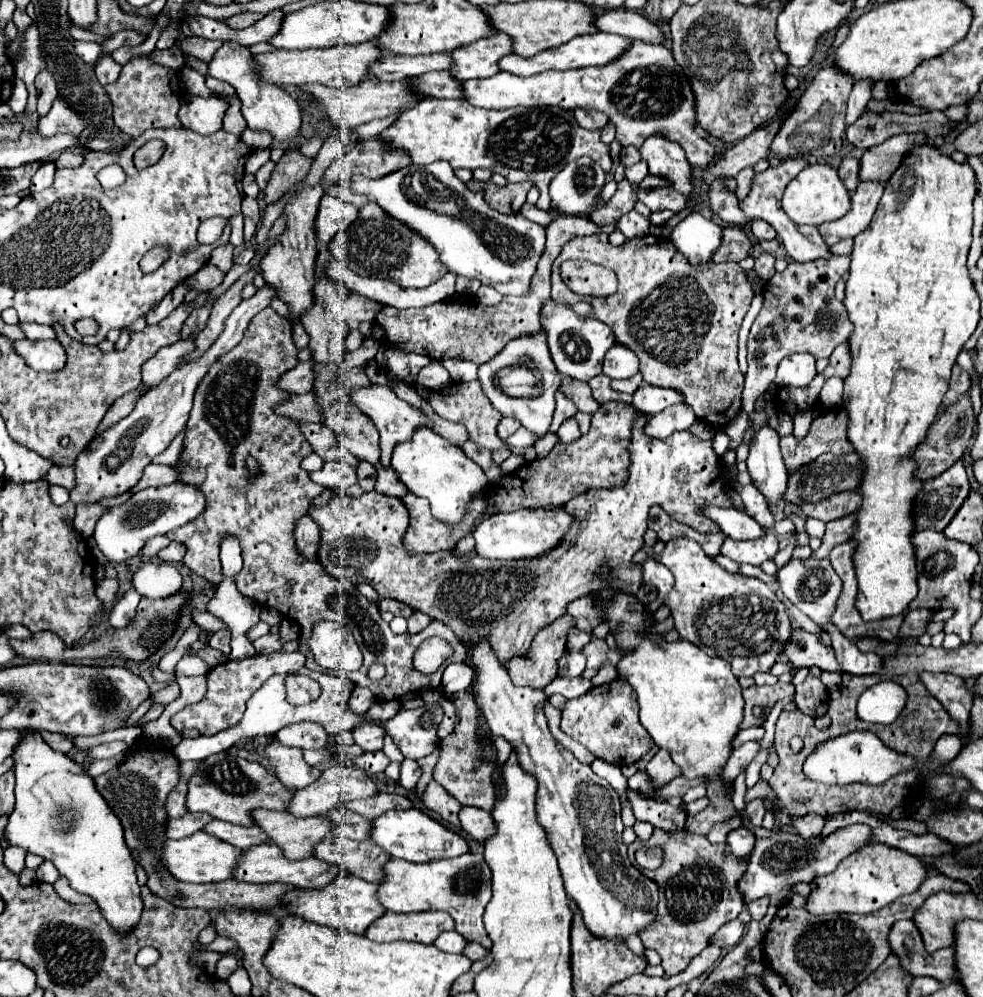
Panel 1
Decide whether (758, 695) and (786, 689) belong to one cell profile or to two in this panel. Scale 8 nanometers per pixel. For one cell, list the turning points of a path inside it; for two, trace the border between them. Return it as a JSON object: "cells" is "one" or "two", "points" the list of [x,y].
{"cells":"one","points":[[760,694]]}

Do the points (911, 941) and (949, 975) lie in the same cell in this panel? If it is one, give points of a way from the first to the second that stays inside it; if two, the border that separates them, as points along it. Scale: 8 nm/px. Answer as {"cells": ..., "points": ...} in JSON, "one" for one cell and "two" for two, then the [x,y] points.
{"cells":"one","points":[[922,971]]}

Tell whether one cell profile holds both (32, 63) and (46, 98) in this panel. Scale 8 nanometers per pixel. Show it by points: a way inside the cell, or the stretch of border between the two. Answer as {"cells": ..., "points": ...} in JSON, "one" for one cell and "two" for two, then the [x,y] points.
{"cells":"two","points":[[38,91],[35,85],[35,79],[36,76],[41,71],[43,71],[45,67]]}

